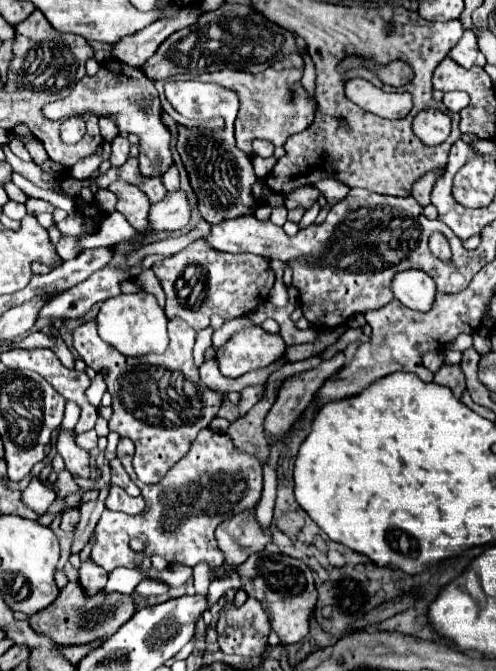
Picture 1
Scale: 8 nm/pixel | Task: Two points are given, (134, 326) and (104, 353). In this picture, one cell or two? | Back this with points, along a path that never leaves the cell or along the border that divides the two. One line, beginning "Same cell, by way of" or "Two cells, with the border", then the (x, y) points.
Two cells, with the border (97, 323), (99, 337), (101, 337), (103, 341), (109, 343), (109, 345), (115, 346), (115, 349), (118, 349), (124, 356), (144, 355)

